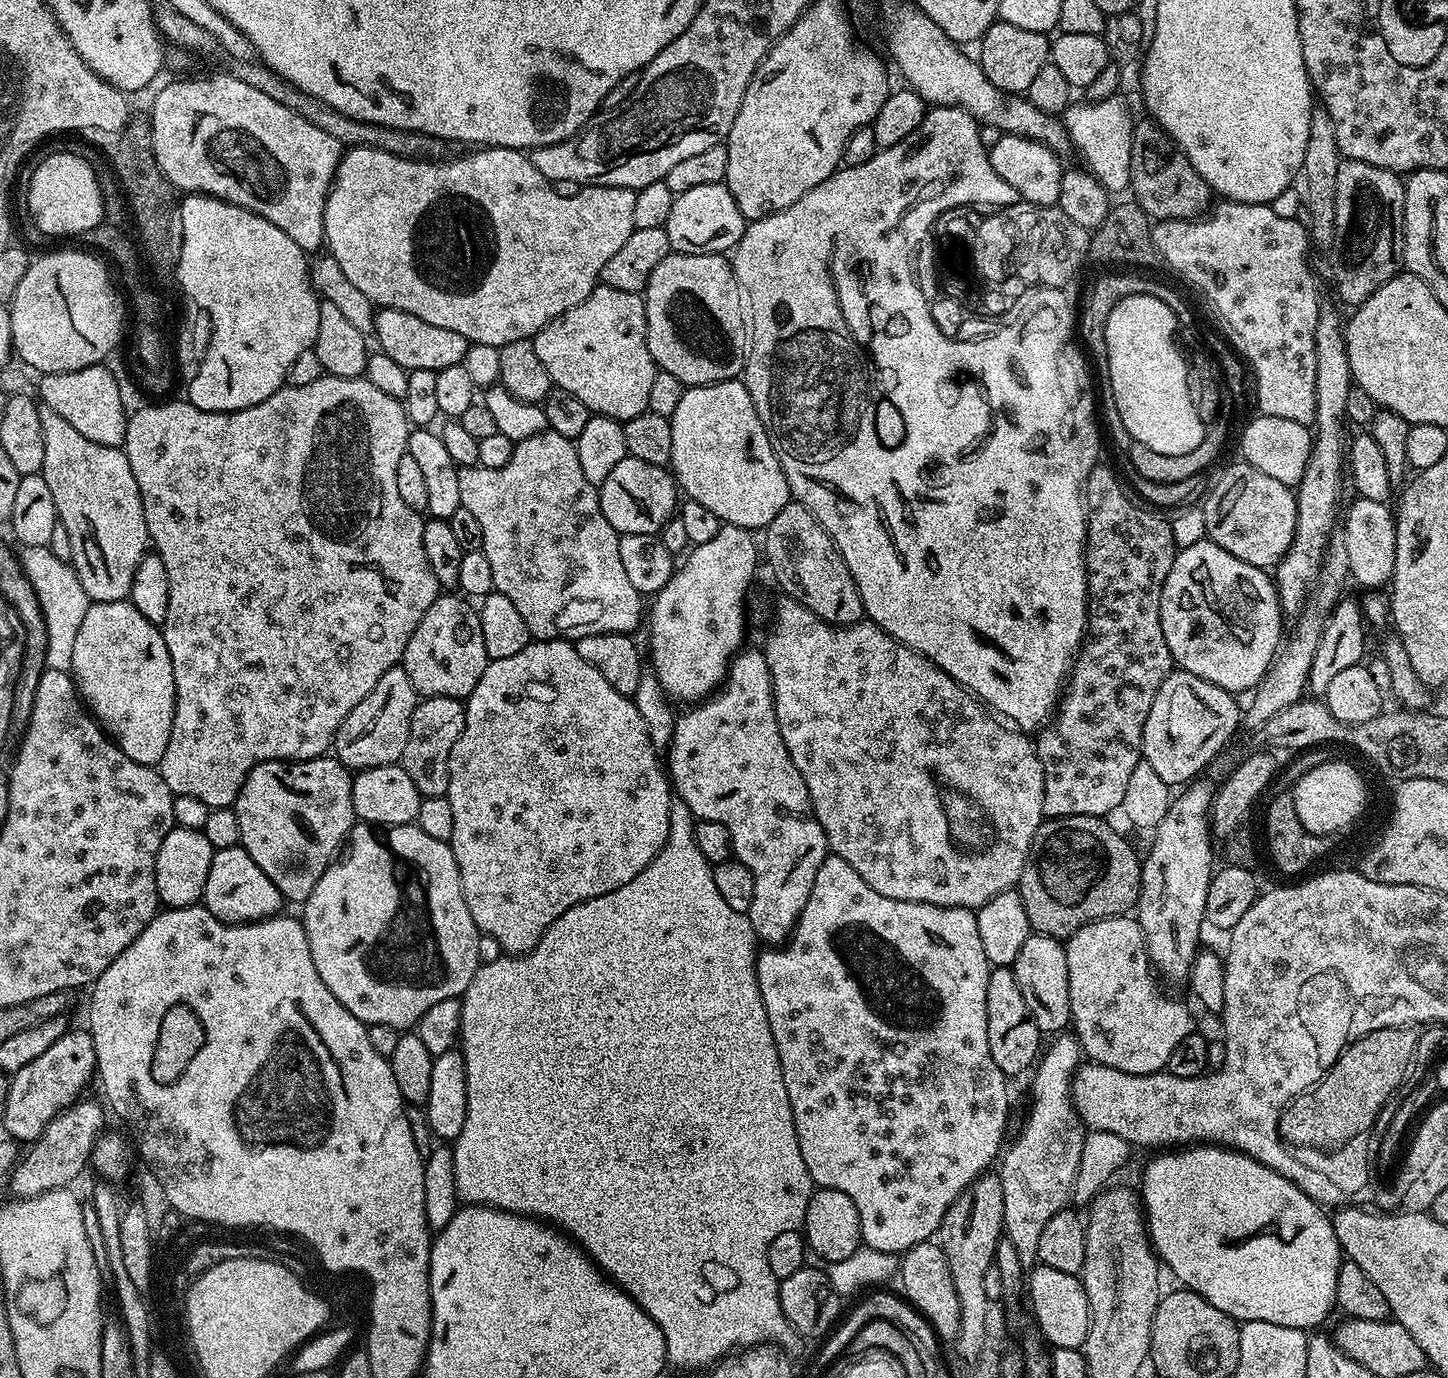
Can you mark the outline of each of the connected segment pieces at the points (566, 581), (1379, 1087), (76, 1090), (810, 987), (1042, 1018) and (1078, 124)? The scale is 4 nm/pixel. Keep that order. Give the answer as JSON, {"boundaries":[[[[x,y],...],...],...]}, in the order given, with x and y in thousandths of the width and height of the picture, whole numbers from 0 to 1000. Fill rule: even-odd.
{"boundaries":[[[[379,312],[369,315],[369,318],[356,320],[356,323],[355,329],[352,329],[352,335],[349,335],[349,338],[318,340],[316,344],[316,353],[319,358],[318,368],[325,370],[325,373],[327,373],[328,377],[331,380],[333,399],[338,408],[339,415],[341,416],[342,429],[349,431],[349,434],[352,434],[352,437],[355,437],[358,446],[360,446],[360,448],[363,451],[365,462],[372,464],[397,466],[407,460],[421,460],[423,459],[432,462],[439,459],[439,456],[441,453],[443,455],[443,449],[445,448],[446,438],[445,436],[445,438],[442,436],[444,435],[443,430],[438,428],[438,425],[435,423],[435,419],[432,417],[432,413],[430,411],[430,404],[427,402],[429,387],[425,386],[424,382],[421,382],[421,379],[419,379],[419,373],[416,373],[412,352],[405,350],[405,347],[402,344],[402,337],[399,336],[397,321],[388,318],[388,315]]],[[[978,745],[955,746],[949,747],[931,758],[908,788],[890,800],[887,808],[884,809],[885,824],[890,831],[910,835],[914,832],[929,830],[936,824],[947,822],[954,806],[961,798],[961,795],[964,795],[968,792],[968,787],[973,783],[981,750],[981,747]]],[[[48,747],[30,763],[23,768],[23,771],[20,771],[19,774],[15,774],[15,776],[8,779],[6,787],[6,796],[4,797],[4,806],[1,808],[3,819],[6,825],[12,829],[21,829],[26,827],[30,821],[30,819],[39,811],[41,807],[44,807],[48,803],[56,798],[58,789],[61,786],[64,786],[66,781],[66,766],[65,765],[65,756],[64,751],[59,747]]],[[[572,620],[565,628],[565,637],[562,637],[562,646],[559,646],[559,652],[551,666],[550,673],[547,676],[541,687],[533,687],[526,690],[522,694],[522,709],[523,710],[523,718],[526,721],[526,727],[529,730],[529,739],[532,739],[532,750],[535,750],[535,759],[537,759],[537,771],[540,774],[540,782],[543,785],[543,794],[546,794],[546,806],[548,808],[548,820],[551,823],[551,835],[554,835],[554,843],[557,843],[557,849],[559,849],[559,855],[564,862],[575,862],[581,864],[593,875],[593,884],[594,885],[594,898],[599,905],[607,909],[624,910],[631,904],[643,901],[649,893],[649,888],[652,885],[653,878],[656,878],[657,873],[670,862],[675,854],[680,853],[682,848],[689,844],[692,834],[694,832],[693,821],[696,819],[696,787],[693,778],[689,776],[686,768],[684,768],[684,753],[681,750],[681,713],[684,700],[681,695],[681,689],[678,689],[678,680],[675,679],[675,669],[674,663],[670,659],[651,659],[644,656],[637,655],[620,655],[617,652],[609,652],[606,646],[601,646],[595,637],[593,637],[593,631],[581,623]]],[[[711,678],[703,689],[703,695],[698,700],[700,710],[706,718],[706,724],[711,730],[711,736],[718,745],[719,750],[731,750],[738,745],[740,734],[739,733],[739,710],[736,707],[736,689],[735,685],[729,679]]],[[[770,69],[762,73],[747,74],[747,75],[743,74],[733,84],[740,107],[746,110],[751,124],[757,128],[767,141],[778,140],[780,134],[780,107],[783,85],[779,82],[779,78],[775,73],[776,73],[773,69]]]]}

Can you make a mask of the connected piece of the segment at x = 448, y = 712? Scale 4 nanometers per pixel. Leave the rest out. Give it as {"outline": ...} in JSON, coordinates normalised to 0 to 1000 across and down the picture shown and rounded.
{"outline":[[[297,505],[291,507],[283,521],[283,533],[280,536],[280,544],[278,549],[278,557],[289,570],[291,578],[305,578],[309,573],[309,557],[311,544],[320,529],[320,508],[307,505]]]}

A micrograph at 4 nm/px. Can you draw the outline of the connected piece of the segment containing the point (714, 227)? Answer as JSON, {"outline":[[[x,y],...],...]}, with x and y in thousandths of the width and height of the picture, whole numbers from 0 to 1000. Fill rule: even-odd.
{"outline":[[[498,132],[490,135],[479,135],[479,138],[469,140],[460,165],[464,182],[490,186],[505,184],[512,173],[515,160],[502,134]]]}

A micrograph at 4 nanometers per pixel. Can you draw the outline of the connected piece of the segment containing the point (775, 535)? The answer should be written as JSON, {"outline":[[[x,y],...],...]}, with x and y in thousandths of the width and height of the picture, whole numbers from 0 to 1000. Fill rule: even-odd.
{"outline":[[[546,364],[528,385],[529,395],[526,403],[530,406],[542,433],[550,435],[571,453],[582,454],[597,449],[597,438],[587,414],[570,385],[561,375],[559,369]]]}

